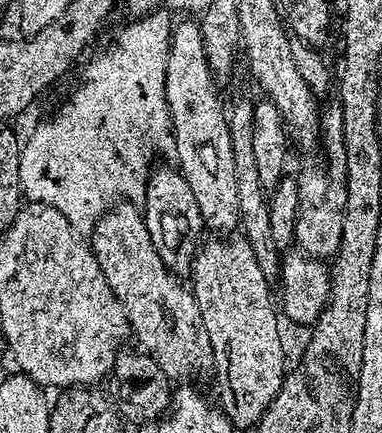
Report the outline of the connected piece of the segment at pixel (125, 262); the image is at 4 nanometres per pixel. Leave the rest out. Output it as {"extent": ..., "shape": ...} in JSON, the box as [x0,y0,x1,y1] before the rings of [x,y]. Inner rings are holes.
{"extent":[91,200,213,380],"shape":[[[122,200],[116,206],[106,209],[103,217],[94,224],[91,237],[91,249],[111,292],[123,304],[127,312],[129,329],[132,337],[142,351],[163,368],[163,372],[171,380],[197,380],[200,374],[210,373],[213,370],[213,353],[211,339],[207,337],[207,328],[203,324],[203,316],[199,312],[199,304],[188,289],[180,286],[178,275],[172,274],[159,260],[159,252],[155,252],[155,244],[151,244],[151,232],[147,232],[145,215],[137,210],[132,201]]]}

